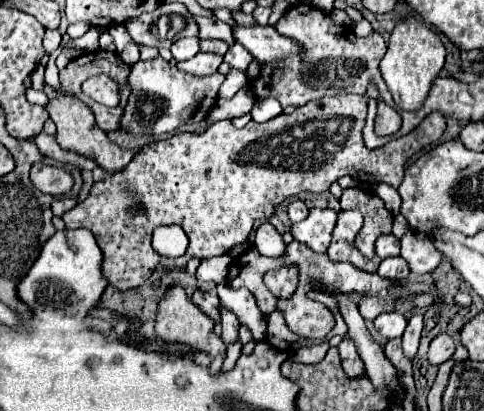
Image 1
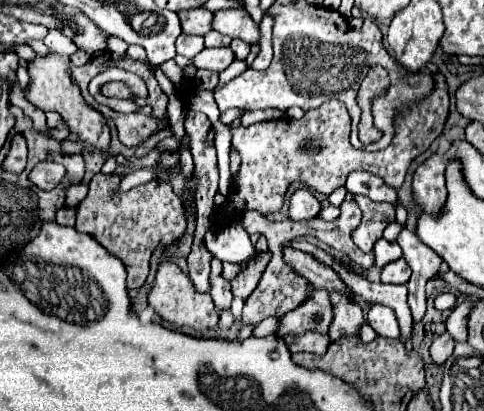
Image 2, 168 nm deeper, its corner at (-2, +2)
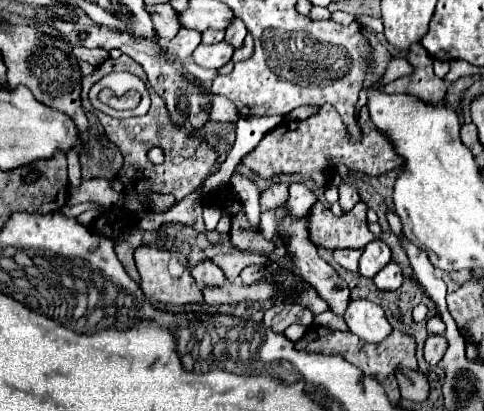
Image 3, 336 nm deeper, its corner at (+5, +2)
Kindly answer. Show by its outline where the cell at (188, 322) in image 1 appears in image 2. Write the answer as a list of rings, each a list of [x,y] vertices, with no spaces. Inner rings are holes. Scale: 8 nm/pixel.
[[[160,261],[154,285],[148,293],[148,303],[154,307],[154,311],[168,323],[178,325],[178,327],[192,327],[192,329],[210,329],[216,327],[218,323],[218,311],[214,307],[214,301],[210,293],[200,293],[194,289],[190,277],[174,263],[170,261]]]

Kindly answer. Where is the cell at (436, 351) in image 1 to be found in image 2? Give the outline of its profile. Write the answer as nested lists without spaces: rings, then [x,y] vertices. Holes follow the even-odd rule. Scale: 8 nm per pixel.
[[[442,333],[440,337],[434,339],[434,343],[430,347],[430,355],[432,355],[434,363],[442,365],[452,355],[452,349],[454,349],[454,339],[448,333]]]

